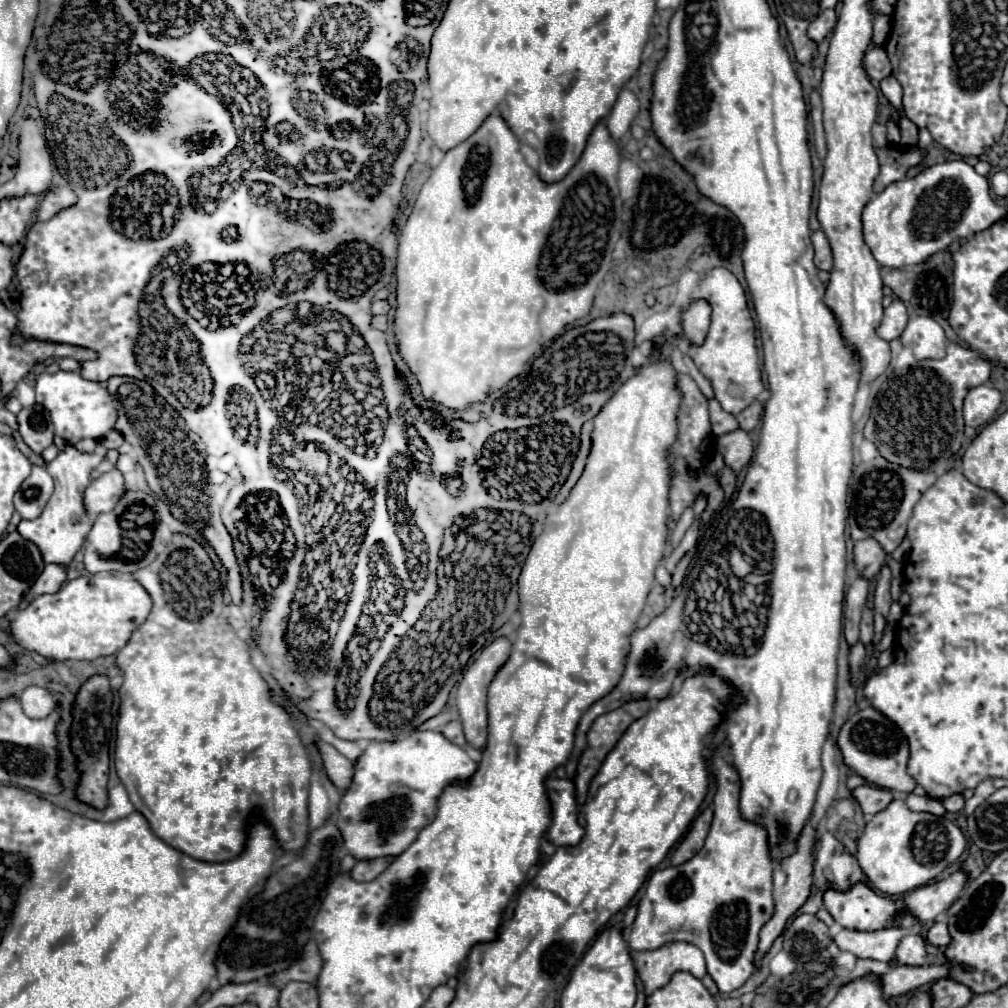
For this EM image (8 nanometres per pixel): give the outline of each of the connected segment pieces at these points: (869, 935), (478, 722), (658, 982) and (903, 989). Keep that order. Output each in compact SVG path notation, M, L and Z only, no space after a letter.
M890 926L874 932L858 932L858 930L840 930L834 936L834 942L840 950L848 950L858 958L872 958L890 962L896 954L900 940L908 934L904 926Z
M496 638L492 644L484 646L476 658L472 660L472 664L468 664L464 668L464 674L462 674L462 680L458 684L458 692L456 692L456 702L458 702L458 712L460 712L460 718L462 718L462 726L464 726L464 734L466 734L466 740L482 750L484 744L486 744L486 688L490 684L490 676L494 676L494 672L498 670L498 664L502 664L502 660L506 660L506 656L510 654L510 640L508 638Z
M670 942L648 952L634 952L638 976L644 992L650 994L666 986L674 972L690 972L694 978L706 976L706 962L702 952L686 942Z
M942 964L942 966L922 966L922 968L914 968L914 966L894 966L888 974L880 976L882 988L884 988L884 996L898 996L898 994L906 994L922 984L930 984L934 980L946 978L950 972L950 964Z

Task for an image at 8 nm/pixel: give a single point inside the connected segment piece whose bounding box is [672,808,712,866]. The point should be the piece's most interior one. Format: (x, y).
(692, 842)

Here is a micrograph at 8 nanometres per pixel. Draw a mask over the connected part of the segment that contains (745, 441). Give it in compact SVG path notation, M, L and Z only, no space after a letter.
M742 428L718 436L716 438L716 450L724 456L724 462L730 468L734 468L736 472L742 470L750 462L752 452L754 452L752 442L750 442L750 436Z

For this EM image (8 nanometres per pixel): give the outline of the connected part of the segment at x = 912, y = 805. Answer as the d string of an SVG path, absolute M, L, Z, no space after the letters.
M908 794L906 804L908 804L908 808L914 810L914 812L930 812L930 814L934 814L934 816L944 816L944 812L946 812L944 806L942 806L938 800L930 798L930 796Z

